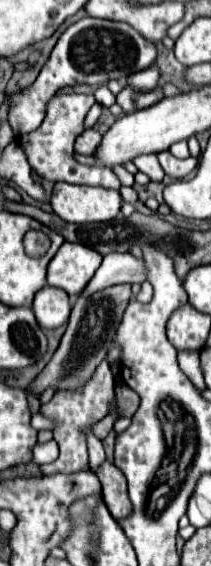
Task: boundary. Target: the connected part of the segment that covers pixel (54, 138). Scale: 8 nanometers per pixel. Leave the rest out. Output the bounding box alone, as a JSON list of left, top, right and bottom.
[18,94,120,188]

